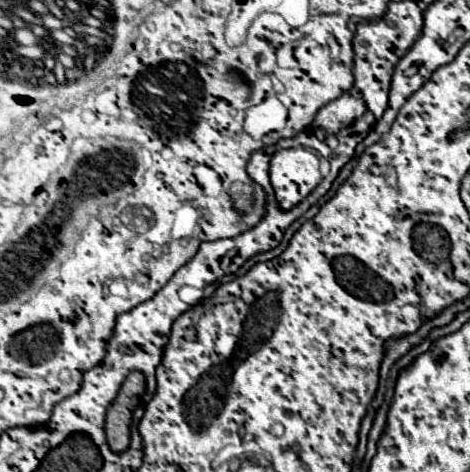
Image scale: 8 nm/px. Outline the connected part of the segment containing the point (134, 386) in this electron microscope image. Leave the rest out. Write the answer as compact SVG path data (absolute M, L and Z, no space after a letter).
M132 371L122 383L114 403L106 413L106 439L114 453L122 453L130 445L128 427L142 393L144 393L144 375L140 371Z

